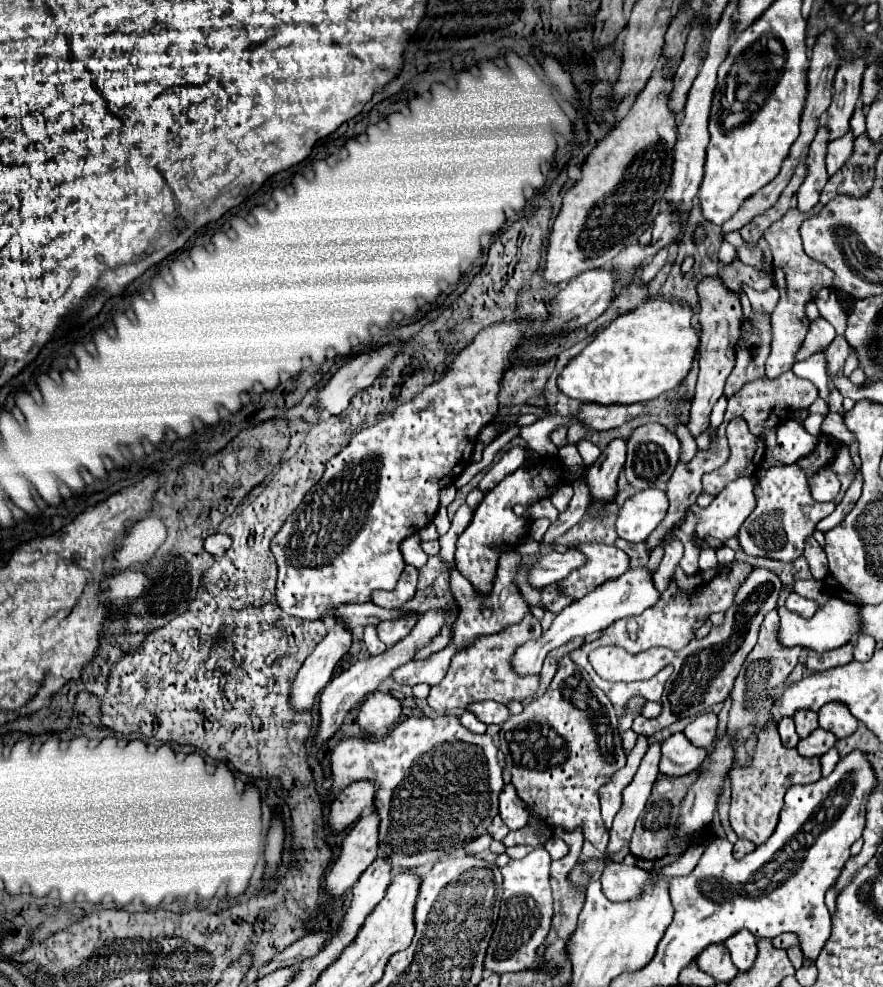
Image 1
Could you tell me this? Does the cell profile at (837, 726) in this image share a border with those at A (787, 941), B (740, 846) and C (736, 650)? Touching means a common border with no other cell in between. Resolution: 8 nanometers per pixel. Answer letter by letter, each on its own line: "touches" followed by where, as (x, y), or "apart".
A: apart
B: apart
C: apart

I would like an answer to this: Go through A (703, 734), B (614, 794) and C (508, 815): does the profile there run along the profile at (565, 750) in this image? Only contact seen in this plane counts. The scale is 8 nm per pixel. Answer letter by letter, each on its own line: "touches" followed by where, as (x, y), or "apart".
A: apart
B: touches (601, 787)
C: touches (521, 800)

